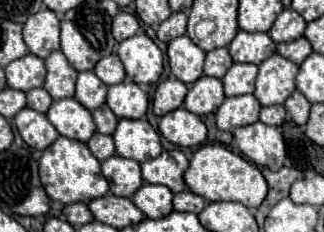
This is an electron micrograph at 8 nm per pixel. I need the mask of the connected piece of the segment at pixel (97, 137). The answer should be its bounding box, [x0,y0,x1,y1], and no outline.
[87,133,115,161]

